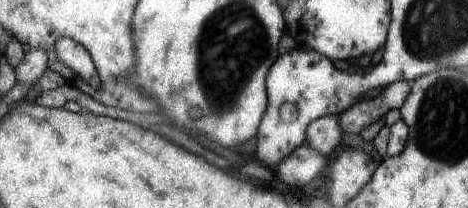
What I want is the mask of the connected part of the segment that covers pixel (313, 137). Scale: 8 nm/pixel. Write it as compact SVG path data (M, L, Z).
M326 115L308 124L304 144L321 155L329 156L331 151L335 150L342 133L337 118Z

